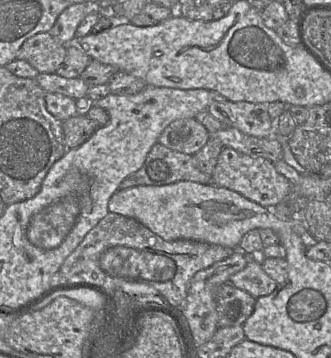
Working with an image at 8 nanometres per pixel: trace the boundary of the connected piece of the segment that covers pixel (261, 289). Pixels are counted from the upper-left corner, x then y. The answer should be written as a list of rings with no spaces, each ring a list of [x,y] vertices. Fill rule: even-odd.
[[[262,253],[261,256],[252,256],[245,268],[233,274],[229,282],[254,298],[271,294],[278,287],[278,283],[263,270],[261,264]]]

